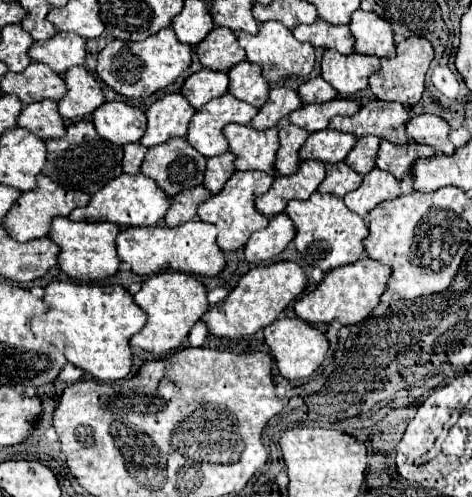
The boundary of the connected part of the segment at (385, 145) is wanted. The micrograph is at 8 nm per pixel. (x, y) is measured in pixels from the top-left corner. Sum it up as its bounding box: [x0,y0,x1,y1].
[376,139,436,177]

